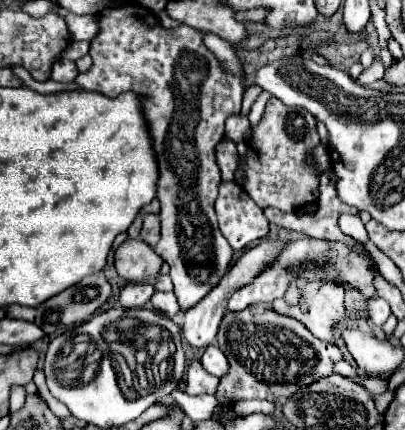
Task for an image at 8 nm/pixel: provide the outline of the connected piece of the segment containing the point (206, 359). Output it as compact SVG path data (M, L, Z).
M210 345L204 349L202 357L200 357L204 369L216 377L222 377L226 375L228 371L228 361L226 361L226 355L222 355L222 351L216 347L216 345Z

